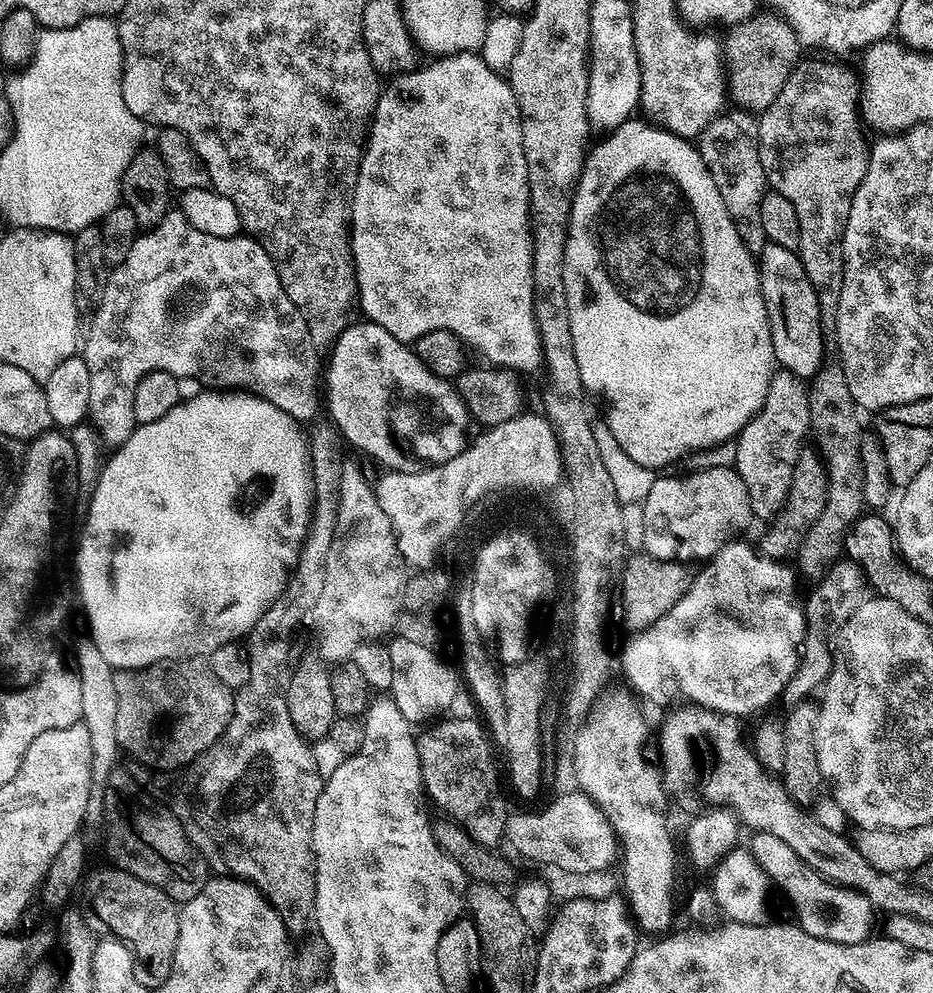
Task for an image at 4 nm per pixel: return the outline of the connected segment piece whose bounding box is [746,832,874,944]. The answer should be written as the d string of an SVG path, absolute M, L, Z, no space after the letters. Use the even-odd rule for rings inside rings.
M752 832L750 838L752 841L747 841L746 844L748 851L769 881L784 891L785 898L792 903L792 908L796 911L795 923L799 924L802 930L806 930L806 934L814 934L814 938L839 944L861 944L873 935L874 909L865 896L851 888L831 884L825 876L818 874L818 870L806 866L806 862L802 862L802 858L798 858L798 854L794 854L794 850L790 850L790 846L782 842L782 838L765 832Z

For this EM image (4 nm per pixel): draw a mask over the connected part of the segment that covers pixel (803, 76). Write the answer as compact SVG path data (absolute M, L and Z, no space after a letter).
M808 60L797 64L786 78L786 86L774 98L765 112L759 113L760 129L754 132L756 149L762 158L762 170L768 179L767 187L782 194L798 216L801 234L795 251L806 270L806 278L814 286L820 303L820 314L824 318L835 317L838 298L842 298L842 274L844 273L844 231L846 218L850 218L850 202L862 178L866 178L866 166L870 151L869 141L860 140L856 129L858 120L858 80L844 64L831 64L828 60Z

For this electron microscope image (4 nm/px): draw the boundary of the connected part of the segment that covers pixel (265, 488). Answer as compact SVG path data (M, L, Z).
M205 390L198 394L198 398L190 398L174 406L170 414L158 418L158 422L146 422L139 425L132 431L130 438L115 449L116 452L107 457L104 461L104 469L96 483L96 489L92 492L91 500L87 501L88 521L84 524L84 529L80 532L80 545L76 548L76 576L80 579L80 588L78 584L78 604L84 607L84 612L88 615L88 628L91 638L98 651L106 658L106 662L115 670L131 670L134 668L148 668L152 664L162 664L170 660L187 660L189 658L207 658L212 655L218 646L226 646L243 641L250 629L266 614L270 605L282 594L282 590L288 581L290 566L296 563L296 557L300 555L300 548L304 544L304 535L308 533L308 524L312 520L312 468L308 464L308 442L305 429L294 418L278 406L274 406L261 399L260 396L253 396L250 392L243 390Z

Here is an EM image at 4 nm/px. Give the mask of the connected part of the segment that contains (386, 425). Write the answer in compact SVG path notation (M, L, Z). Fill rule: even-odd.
M371 322L349 323L346 330L333 342L326 356L326 371L322 388L326 393L326 416L349 445L365 452L381 464L381 469L393 472L416 470L421 466L445 464L469 443L467 406L449 381L436 376L418 358L405 341L394 338L390 330Z

